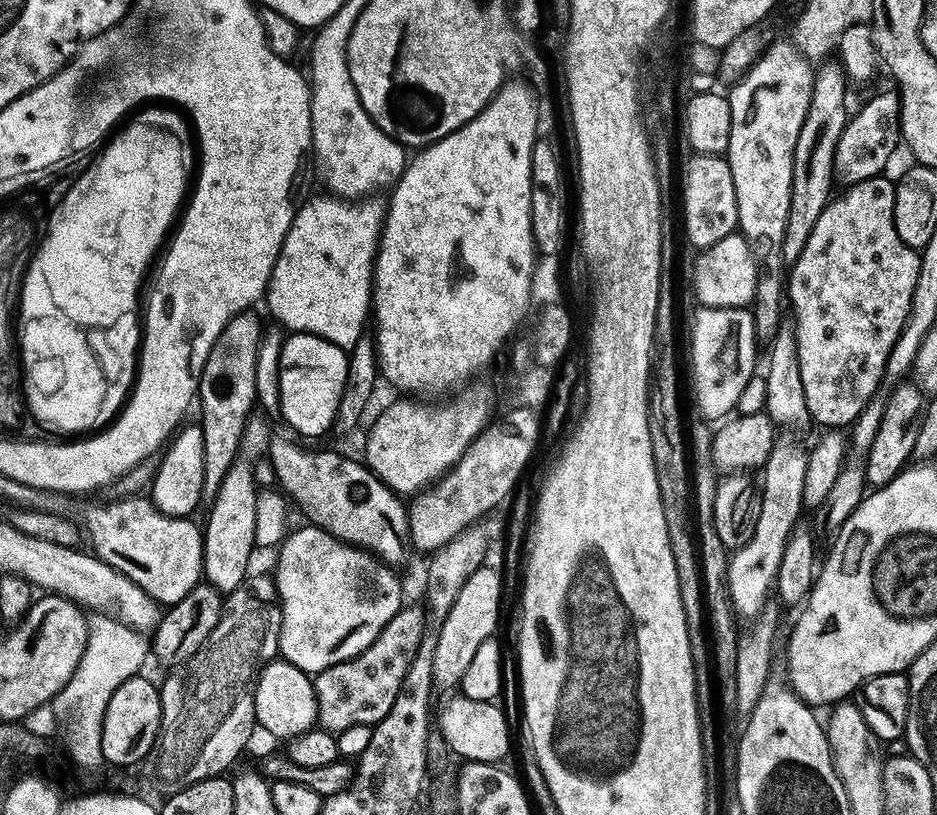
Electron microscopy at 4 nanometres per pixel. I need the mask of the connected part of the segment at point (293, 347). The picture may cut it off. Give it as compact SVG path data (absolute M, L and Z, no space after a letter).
M306 333L289 335L280 362L280 406L285 420L304 436L333 431L348 382L349 353L322 338Z

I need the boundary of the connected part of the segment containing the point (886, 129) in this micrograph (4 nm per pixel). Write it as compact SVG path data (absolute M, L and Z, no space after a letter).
M886 92L872 99L851 119L837 147L835 179L844 186L861 184L864 180L881 177L888 166L888 160L896 149L893 143L900 130L900 97L895 92Z

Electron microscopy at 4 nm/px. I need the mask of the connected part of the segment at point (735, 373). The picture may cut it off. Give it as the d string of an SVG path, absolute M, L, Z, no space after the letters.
M697 307L692 316L692 349L688 352L688 380L692 383L692 400L700 411L699 419L704 422L720 420L723 416L735 413L746 386L757 375L756 344L758 337L753 315L735 308Z

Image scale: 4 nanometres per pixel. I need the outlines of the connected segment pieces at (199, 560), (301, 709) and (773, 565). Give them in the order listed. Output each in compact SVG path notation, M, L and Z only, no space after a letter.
M185 518L183 520L170 520L169 525L164 527L160 532L160 537L153 541L151 548L148 550L145 564L142 570L144 574L140 574L134 578L134 582L151 596L159 605L165 609L178 606L190 597L196 587L200 586L205 579L204 574L204 538L205 533L200 532L192 525L191 519Z
M277 658L265 667L256 681L256 722L276 740L299 741L317 727L320 718L316 685L307 672L298 670L283 658Z
M782 444L771 456L764 472L764 505L761 508L759 505L747 544L743 548L735 549L734 555L728 561L728 595L733 611L739 615L741 612L744 616L756 616L765 608L768 596L777 583L788 538L805 511L803 498L809 468L807 459L787 458L796 456L799 452L794 444Z

